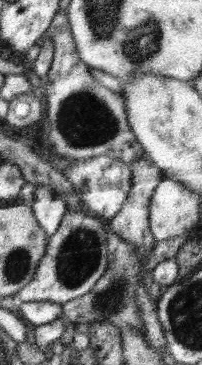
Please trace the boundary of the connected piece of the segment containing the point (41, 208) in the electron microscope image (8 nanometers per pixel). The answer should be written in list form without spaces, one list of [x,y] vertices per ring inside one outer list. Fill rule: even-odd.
[[[36,186],[34,201],[32,207],[38,224],[43,226],[47,235],[54,235],[67,213],[64,198],[57,195],[52,188]]]

